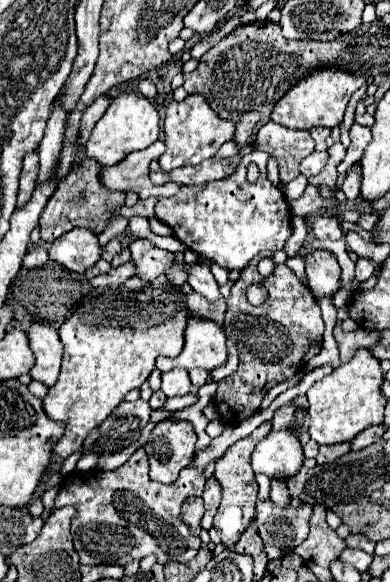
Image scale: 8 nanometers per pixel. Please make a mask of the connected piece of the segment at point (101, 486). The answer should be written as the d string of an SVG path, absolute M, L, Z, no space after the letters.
M329 365L319 367L306 373L302 381L277 396L269 408L259 410L251 420L243 420L237 428L223 430L221 436L213 438L211 444L195 454L193 464L181 470L179 482L173 484L159 484L151 482L149 478L149 462L145 448L137 448L133 456L113 472L95 472L95 474L81 474L73 472L65 476L61 484L61 492L55 500L55 506L75 506L77 514L73 516L71 534L73 544L79 554L81 564L119 564L127 566L133 560L141 560L149 554L157 556L159 564L167 562L187 562L197 556L201 548L201 540L191 536L187 526L179 518L179 508L189 496L199 496L205 486L205 468L209 462L217 462L223 452L235 444L239 438L249 436L259 424L265 420L272 420L275 410L291 402L297 396L305 395L315 382L331 374L333 368Z

